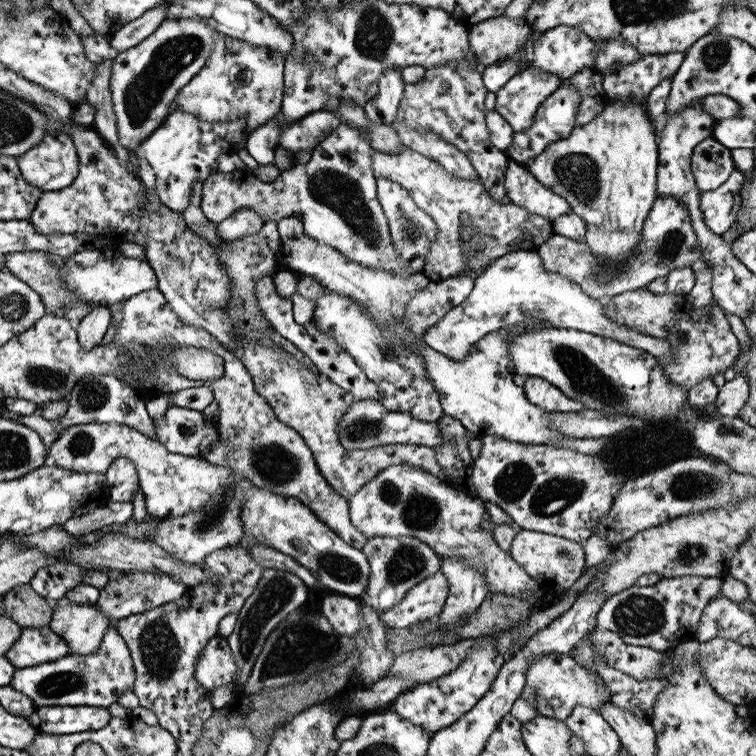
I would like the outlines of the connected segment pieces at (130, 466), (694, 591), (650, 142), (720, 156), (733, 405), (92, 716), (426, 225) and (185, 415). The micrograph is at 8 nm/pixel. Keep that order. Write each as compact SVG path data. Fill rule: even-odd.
M119 456L114 459L105 472L110 500L132 503L134 493L140 489L138 477L135 464L129 458Z
M677 576L662 578L654 586L632 586L606 598L597 614L597 628L615 632L626 644L650 647L657 651L676 648L684 641L697 640L697 628L704 609L711 600L723 596L721 576Z
M645 98L638 102L608 101L604 110L588 124L576 126L568 138L549 144L540 154L524 164L526 170L546 188L561 196L574 214L582 217L586 225L586 244L594 257L606 259L610 265L622 265L630 260L646 217L657 197L658 136L654 122L645 110Z
M710 136L694 147L691 169L697 188L709 191L718 188L736 168L731 149Z
M735 377L730 382L719 382L719 392L715 407L720 416L736 417L739 410L746 405L749 395L748 379Z
M42 706L26 721L40 733L52 735L90 732L108 726L112 715L98 706Z
M378 177L376 179L377 199L381 204L382 210L387 218L388 231L394 249L400 255L402 261L410 265L412 271L422 271L424 267L424 258L428 255L432 243L436 241L438 234L437 224L433 218L426 214L410 196L410 192L401 184L392 179Z
M171 406L157 426L155 424L155 436L170 452L202 459L213 449L212 442L217 439L217 430L204 419L202 411Z

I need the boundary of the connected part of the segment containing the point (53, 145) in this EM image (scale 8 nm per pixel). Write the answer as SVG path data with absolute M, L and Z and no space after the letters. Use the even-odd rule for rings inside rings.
M60 130L49 132L44 138L30 150L17 157L17 164L23 177L36 185L41 191L56 192L66 188L78 176L79 156L73 140Z

